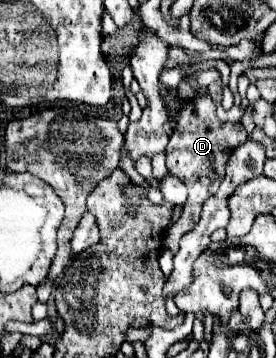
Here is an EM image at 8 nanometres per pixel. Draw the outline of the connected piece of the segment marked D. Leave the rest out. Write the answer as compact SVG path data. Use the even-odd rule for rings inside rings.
M221 82L209 86L209 92L197 92L197 96L191 98L189 102L185 102L185 106L179 112L179 118L173 128L173 134L169 136L169 146L167 146L165 154L167 154L169 174L183 180L183 184L189 188L189 196L187 196L187 202L183 204L181 218L167 230L165 246L173 254L179 248L179 238L185 232L189 232L189 228L193 228L193 224L197 224L203 202L209 196L213 196L213 192L217 192L217 188L221 184L221 176L225 174L225 164L227 164L227 156L223 154L223 150L227 146L237 148L237 144L243 144L247 140L247 130L243 124L239 124L241 114L243 114L243 110L239 106L233 106L229 110L225 110L221 106ZM215 106L217 106L217 116L225 122L221 122L215 116ZM229 122L237 122L237 124L229 124Z

